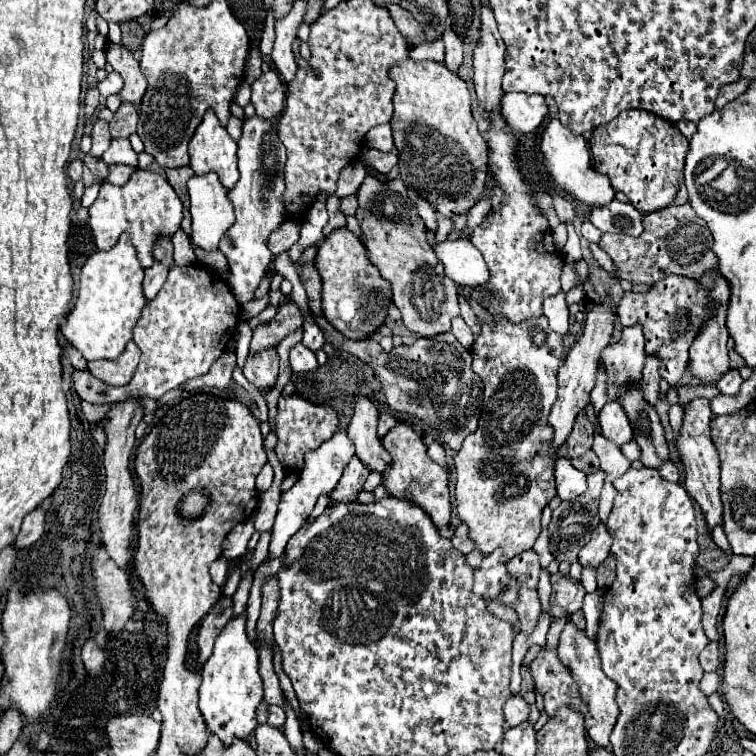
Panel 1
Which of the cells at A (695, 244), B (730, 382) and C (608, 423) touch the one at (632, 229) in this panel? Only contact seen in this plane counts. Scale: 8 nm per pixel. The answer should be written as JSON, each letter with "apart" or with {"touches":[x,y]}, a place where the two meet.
{"A":{"touches":[629,234]},"B":"apart","C":"apart"}

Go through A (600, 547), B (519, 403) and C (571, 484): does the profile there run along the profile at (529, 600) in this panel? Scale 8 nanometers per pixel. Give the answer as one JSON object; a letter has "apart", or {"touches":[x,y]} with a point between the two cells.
{"A":"apart","B":{"touches":[518,597]},"C":"apart"}

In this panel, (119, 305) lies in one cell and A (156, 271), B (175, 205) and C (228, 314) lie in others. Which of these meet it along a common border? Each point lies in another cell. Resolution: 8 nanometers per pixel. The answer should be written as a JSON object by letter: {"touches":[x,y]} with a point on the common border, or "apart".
{"A":{"touches":[142,286]},"B":{"touches":[133,245]},"C":{"touches":[138,320]}}

